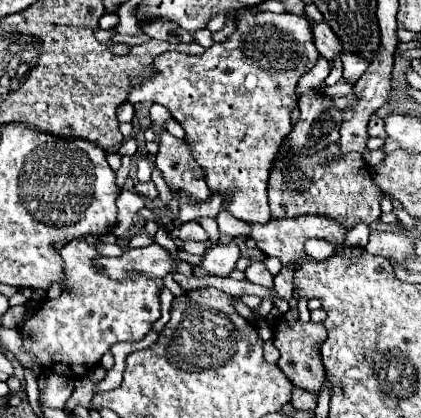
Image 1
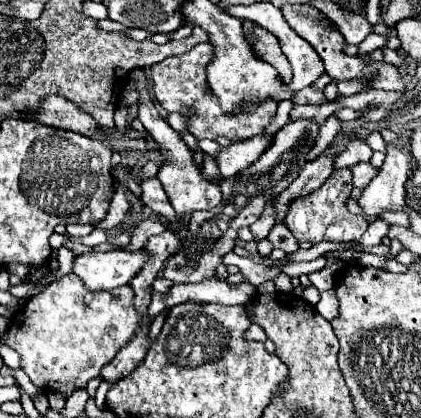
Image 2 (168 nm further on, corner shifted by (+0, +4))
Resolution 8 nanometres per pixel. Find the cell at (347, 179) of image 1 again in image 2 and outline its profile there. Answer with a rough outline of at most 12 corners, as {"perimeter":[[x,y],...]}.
{"perimeter":[[350,169],[296,199],[286,223],[296,241],[358,241]]}

